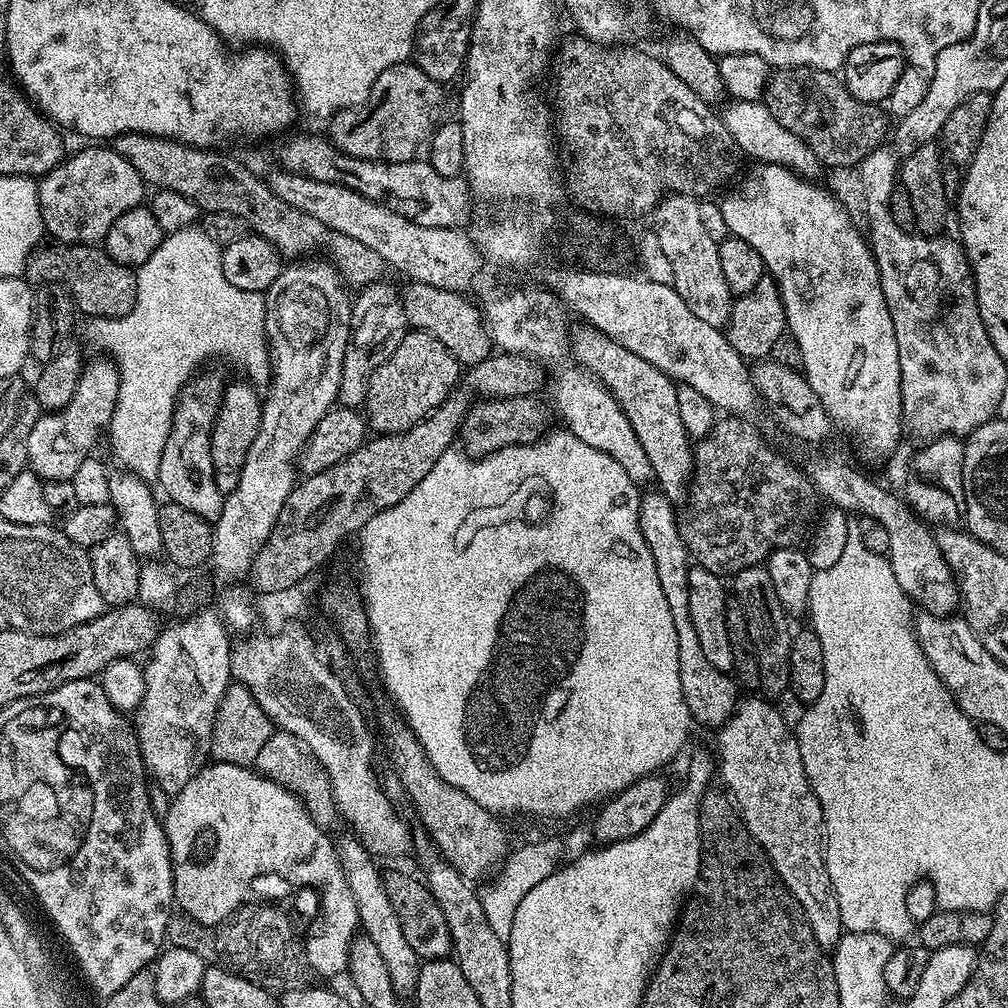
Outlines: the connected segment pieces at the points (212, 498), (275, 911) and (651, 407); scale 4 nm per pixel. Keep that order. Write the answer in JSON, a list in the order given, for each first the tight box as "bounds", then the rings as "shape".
[{"bounds":[158,374,224,522],"shape":[[[203,374],[197,375],[185,384],[172,416],[170,438],[166,438],[166,446],[162,450],[162,466],[158,484],[164,487],[169,501],[178,506],[186,506],[186,510],[194,510],[203,520],[215,522],[222,514],[224,496],[216,485],[216,469],[210,458],[210,440],[212,427],[220,412],[221,385],[212,384],[212,380]]]},{"bounds":[165,875,306,992],"shape":[[[259,875],[249,893],[256,902],[247,901],[219,925],[207,925],[183,914],[169,917],[165,941],[173,948],[194,951],[207,967],[226,969],[271,992],[285,992],[297,987],[306,973],[302,959],[302,936],[284,899],[294,892],[293,885],[278,875]]]},{"bounds":[570,326,694,506],"shape":[[[591,326],[580,327],[584,328],[578,329],[577,332],[575,329],[570,336],[572,356],[580,363],[577,365],[599,380],[607,388],[608,393],[619,402],[622,414],[626,414],[626,418],[630,418],[630,426],[634,426],[634,434],[638,434],[638,442],[642,442],[642,450],[646,450],[646,458],[650,458],[655,483],[660,483],[658,485],[659,491],[664,494],[673,506],[683,505],[688,499],[694,448],[690,443],[686,427],[682,426],[681,415],[678,412],[677,385],[662,370],[650,366],[650,362],[638,358],[638,354],[634,354],[618,342],[614,342],[614,338],[610,338],[602,330]]]}]

